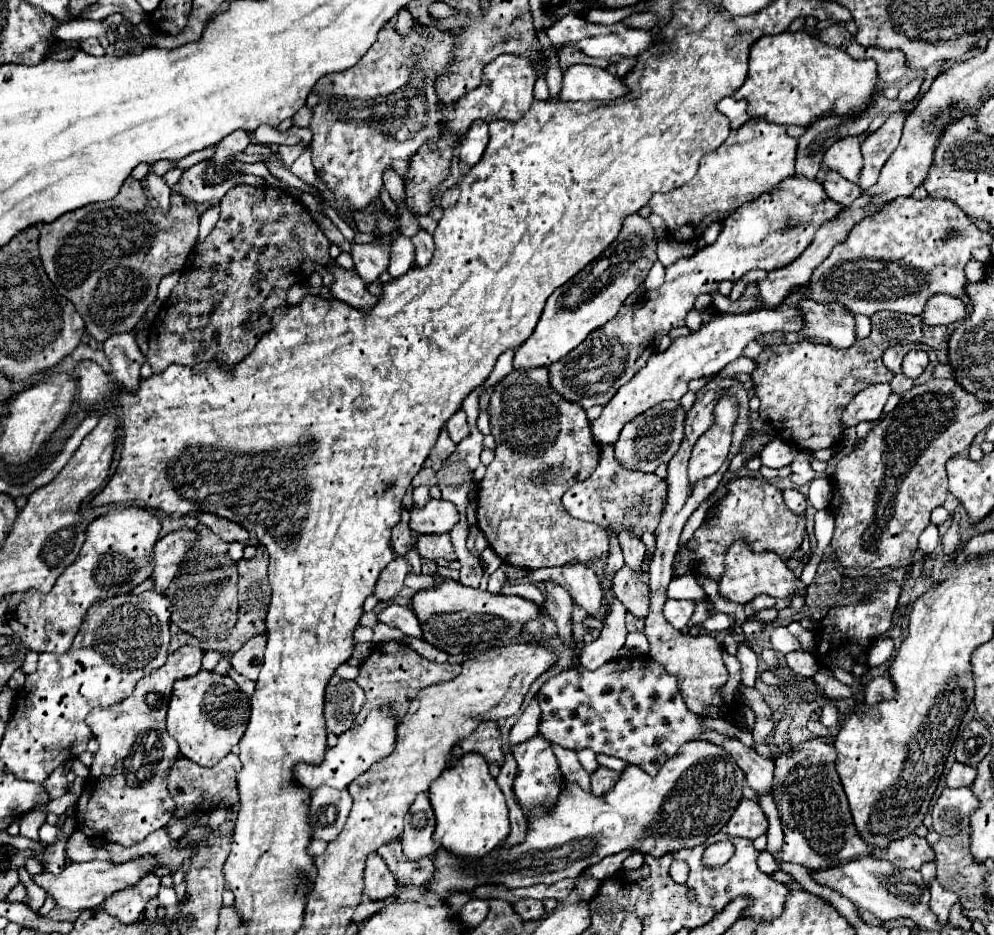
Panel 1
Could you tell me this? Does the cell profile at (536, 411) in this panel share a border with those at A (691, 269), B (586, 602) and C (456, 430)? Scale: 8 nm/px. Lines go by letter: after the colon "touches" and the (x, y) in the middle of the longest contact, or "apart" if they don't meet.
A: touches (561, 394)
B: touches (562, 565)
C: apart

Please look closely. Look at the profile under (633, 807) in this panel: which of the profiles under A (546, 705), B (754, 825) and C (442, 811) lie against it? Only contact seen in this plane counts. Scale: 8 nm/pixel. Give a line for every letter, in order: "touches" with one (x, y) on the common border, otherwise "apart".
A: touches (686, 743)
B: touches (732, 813)
C: touches (469, 856)

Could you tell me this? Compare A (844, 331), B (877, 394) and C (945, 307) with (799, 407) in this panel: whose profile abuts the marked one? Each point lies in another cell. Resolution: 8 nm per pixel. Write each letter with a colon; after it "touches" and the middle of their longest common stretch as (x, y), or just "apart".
A: touches (827, 344)
B: touches (854, 397)
C: touches (929, 324)

